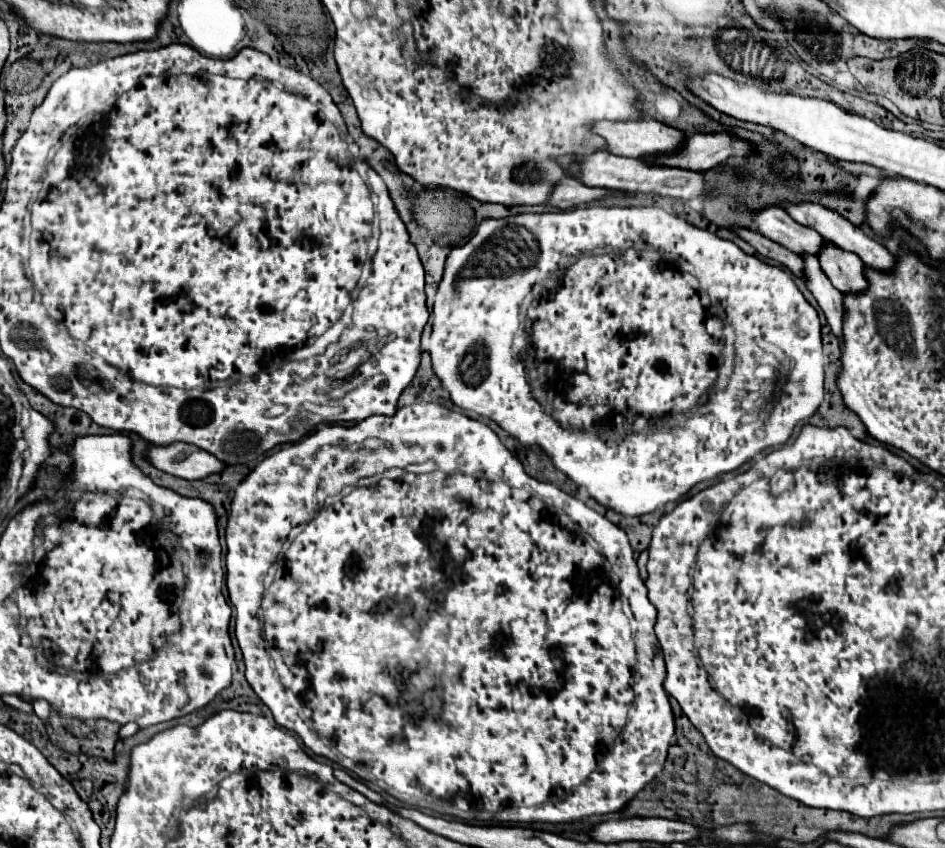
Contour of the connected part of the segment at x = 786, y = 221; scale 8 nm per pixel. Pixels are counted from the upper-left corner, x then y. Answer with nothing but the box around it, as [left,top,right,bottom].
[754,208,824,256]

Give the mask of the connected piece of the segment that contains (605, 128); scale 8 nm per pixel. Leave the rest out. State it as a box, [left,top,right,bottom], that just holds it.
[592,118,684,158]

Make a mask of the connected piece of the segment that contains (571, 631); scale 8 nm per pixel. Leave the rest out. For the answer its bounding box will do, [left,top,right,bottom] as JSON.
[226,404,674,824]

